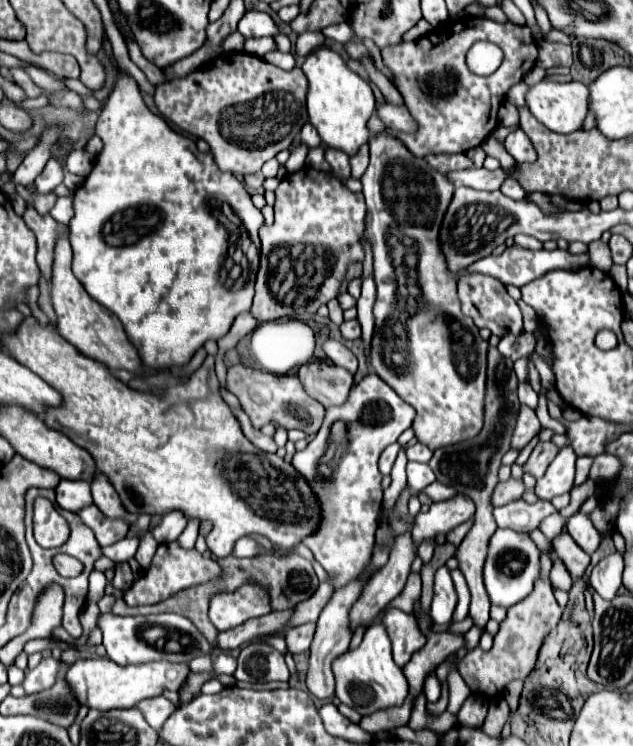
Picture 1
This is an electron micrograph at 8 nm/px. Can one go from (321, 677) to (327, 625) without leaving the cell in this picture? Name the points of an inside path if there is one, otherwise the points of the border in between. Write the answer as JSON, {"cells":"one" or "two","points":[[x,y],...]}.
{"cells":"one","points":[[319,675]]}

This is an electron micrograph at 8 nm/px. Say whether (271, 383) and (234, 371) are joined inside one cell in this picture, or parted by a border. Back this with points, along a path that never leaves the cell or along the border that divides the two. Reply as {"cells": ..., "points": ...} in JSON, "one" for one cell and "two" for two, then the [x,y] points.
{"cells":"one","points":[[252,377]]}

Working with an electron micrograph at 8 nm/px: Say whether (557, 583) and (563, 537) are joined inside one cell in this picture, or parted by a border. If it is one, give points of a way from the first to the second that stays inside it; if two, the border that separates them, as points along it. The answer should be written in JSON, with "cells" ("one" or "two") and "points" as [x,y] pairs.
{"cells":"two","points":[[555,557],[562,560],[573,581]]}

